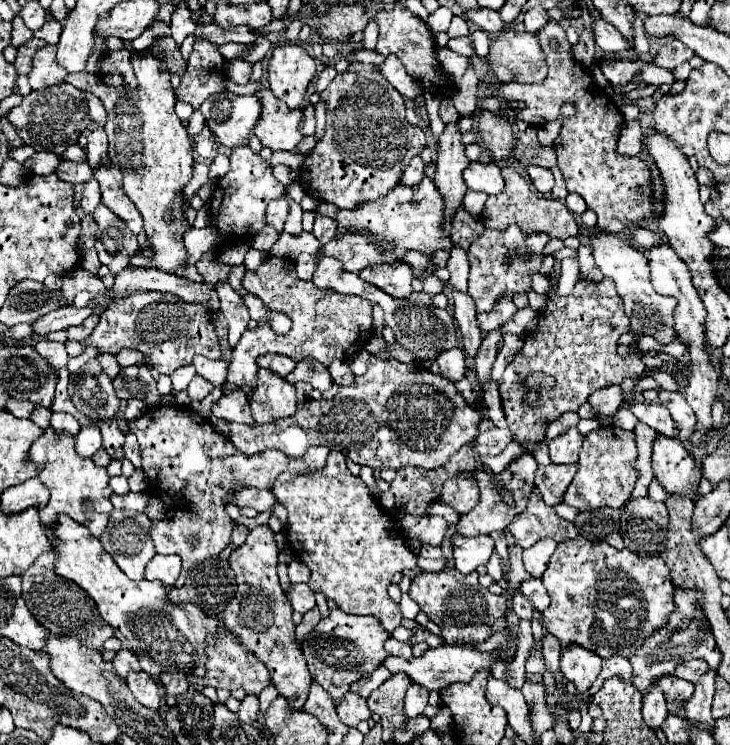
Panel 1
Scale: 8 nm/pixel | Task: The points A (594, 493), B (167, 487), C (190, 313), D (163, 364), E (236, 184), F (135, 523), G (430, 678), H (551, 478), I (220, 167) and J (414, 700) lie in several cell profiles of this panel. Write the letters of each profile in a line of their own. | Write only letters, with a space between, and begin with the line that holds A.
A
B
C D
E
F
G
H
I
J

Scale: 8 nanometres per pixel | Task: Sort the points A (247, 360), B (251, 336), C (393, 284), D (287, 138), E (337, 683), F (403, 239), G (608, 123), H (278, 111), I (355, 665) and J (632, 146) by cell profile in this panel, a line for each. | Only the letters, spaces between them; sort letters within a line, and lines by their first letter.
A B
C
D H
E I
F
G
J

